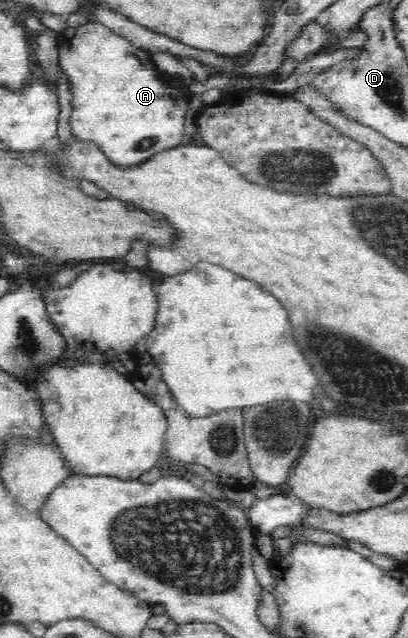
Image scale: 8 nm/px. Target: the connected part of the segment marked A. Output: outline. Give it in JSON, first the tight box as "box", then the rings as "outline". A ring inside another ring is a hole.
{"box":[58,21,191,166],"outline":[[[95,21],[87,22],[78,27],[68,27],[58,35],[59,41],[59,62],[61,68],[65,71],[65,74],[71,81],[70,87],[73,93],[73,111],[70,115],[70,128],[72,134],[83,140],[92,140],[95,144],[99,145],[99,148],[109,157],[111,162],[114,162],[117,166],[133,166],[145,162],[151,155],[163,152],[163,150],[169,150],[179,146],[183,142],[183,136],[185,136],[184,122],[186,117],[186,110],[189,109],[189,102],[191,99],[191,91],[182,89],[182,87],[176,88],[174,83],[163,78],[163,74],[159,74],[151,62],[151,56],[147,54],[147,51],[143,52],[143,49],[136,49],[131,41],[127,38],[119,36],[114,33],[109,27],[103,26],[101,23]]]}

